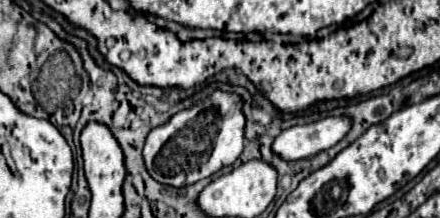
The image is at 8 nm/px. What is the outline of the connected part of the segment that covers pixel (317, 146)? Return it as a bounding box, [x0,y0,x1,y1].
[272,116,352,160]

